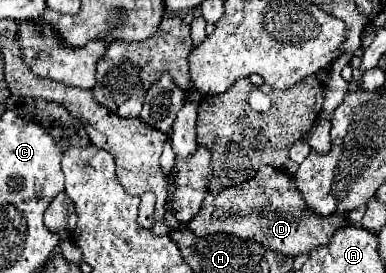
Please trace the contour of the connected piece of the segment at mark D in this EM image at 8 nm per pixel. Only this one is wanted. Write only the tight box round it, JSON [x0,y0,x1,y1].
[186,166,350,256]

